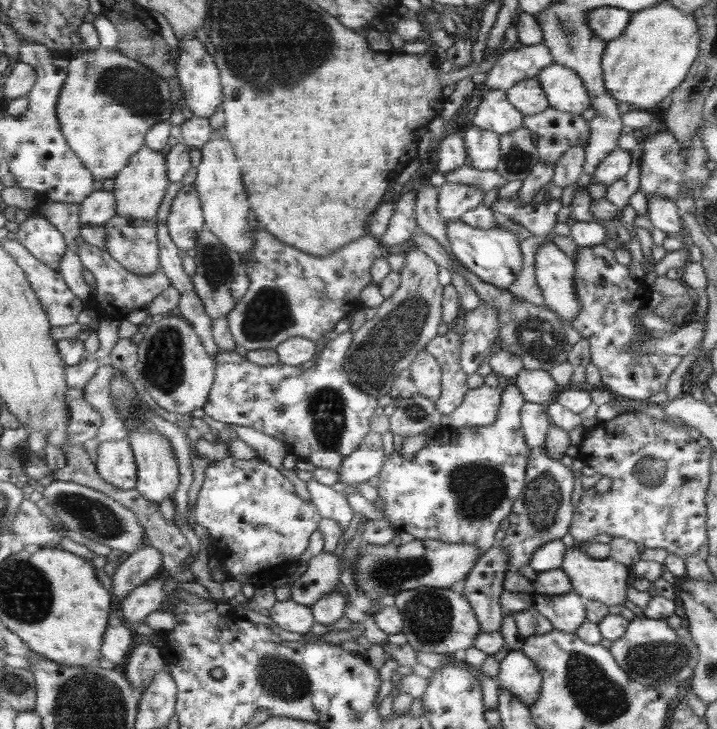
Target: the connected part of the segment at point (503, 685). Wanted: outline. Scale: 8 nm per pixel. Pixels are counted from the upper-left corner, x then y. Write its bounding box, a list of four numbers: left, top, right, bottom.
[496,650,542,707]

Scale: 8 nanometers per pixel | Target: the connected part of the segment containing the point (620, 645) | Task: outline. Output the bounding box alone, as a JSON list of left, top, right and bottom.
[609,618,700,687]

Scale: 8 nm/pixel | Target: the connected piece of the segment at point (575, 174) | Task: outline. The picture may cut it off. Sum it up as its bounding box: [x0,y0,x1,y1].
[551,145,585,188]

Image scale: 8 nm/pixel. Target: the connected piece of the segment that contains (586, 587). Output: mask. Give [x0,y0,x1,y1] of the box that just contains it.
[560,546,628,606]

